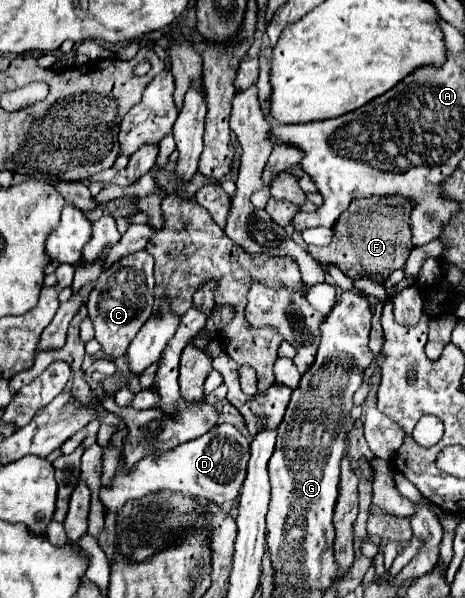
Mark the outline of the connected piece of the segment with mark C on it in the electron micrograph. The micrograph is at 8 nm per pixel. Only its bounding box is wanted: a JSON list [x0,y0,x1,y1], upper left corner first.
[88,250,154,360]

